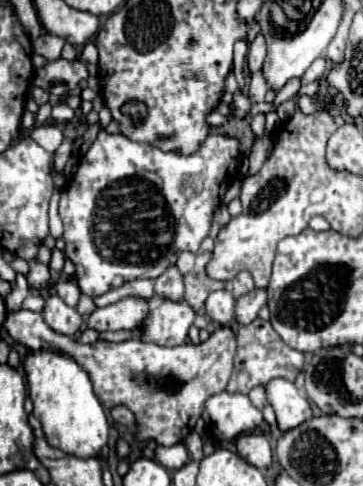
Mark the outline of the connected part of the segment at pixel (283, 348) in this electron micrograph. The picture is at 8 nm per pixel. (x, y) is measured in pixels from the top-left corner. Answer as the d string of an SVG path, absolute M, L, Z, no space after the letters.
M253 320L247 326L241 326L237 332L237 354L233 362L233 374L227 384L227 392L239 392L249 394L255 386L265 386L273 378L285 378L295 380L299 372L305 370L305 356L287 344L281 344L281 336L273 332L273 326L267 320Z

